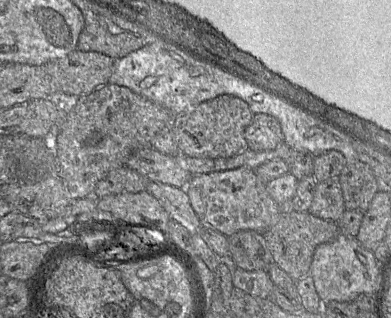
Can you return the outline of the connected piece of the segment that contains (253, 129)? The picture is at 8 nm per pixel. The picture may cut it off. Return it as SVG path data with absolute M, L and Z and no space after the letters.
M256 114L246 131L248 149L271 152L285 145L281 124L274 117Z

